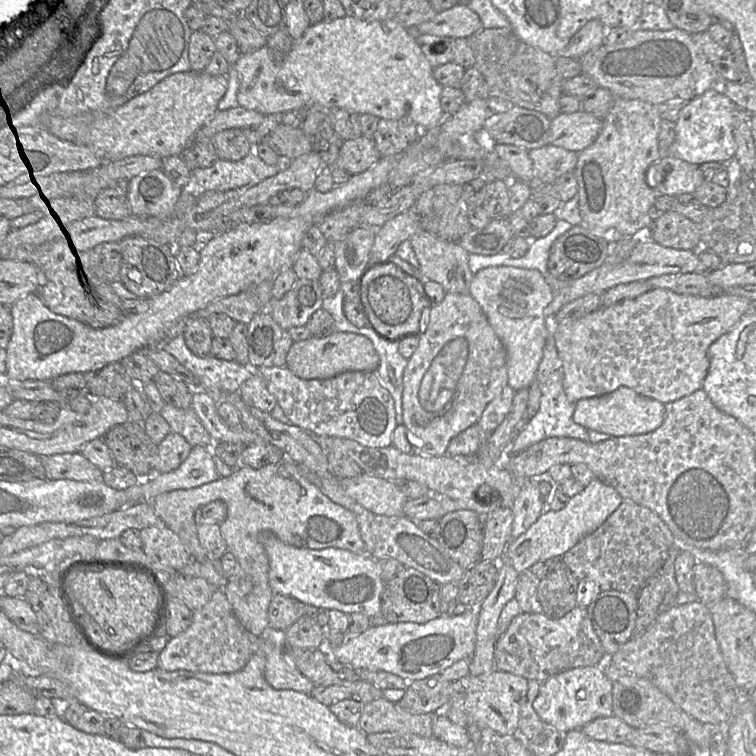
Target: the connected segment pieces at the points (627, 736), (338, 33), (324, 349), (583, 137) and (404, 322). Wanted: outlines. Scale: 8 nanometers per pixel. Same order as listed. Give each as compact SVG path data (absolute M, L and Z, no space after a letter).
M612 715L597 718L585 724L581 731L587 736L608 743L629 743L635 728L626 724L620 718Z
M347 15L334 21L310 25L299 39L294 40L282 62L272 59L267 46L241 54L232 66L240 81L238 104L264 116L297 112L305 105L318 105L326 111L336 107L359 115L371 114L379 119L406 118L421 130L435 128L446 116L440 104L443 87L434 78L433 67L406 28L392 15L380 20L361 20Z
M334 331L330 335L293 342L285 366L301 379L325 379L348 371L376 372L379 355L371 341L360 334Z
M580 109L573 113L559 113L551 119L550 144L581 152L598 137L603 119Z
M390 261L370 265L359 279L360 302L366 311L369 325L386 339L404 333L421 333L421 318L428 314L432 306L423 280L421 275L409 275Z

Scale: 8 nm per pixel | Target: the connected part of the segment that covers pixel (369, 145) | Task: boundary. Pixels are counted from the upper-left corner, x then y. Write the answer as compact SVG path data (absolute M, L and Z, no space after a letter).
M361 135L343 140L335 165L354 175L375 165L381 157L373 137Z

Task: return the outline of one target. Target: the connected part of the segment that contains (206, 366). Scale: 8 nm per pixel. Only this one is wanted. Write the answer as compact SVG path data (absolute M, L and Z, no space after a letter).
M183 335L165 341L161 348L173 356L208 388L225 393L239 391L244 381L253 375L254 370L236 361L217 359L212 355L198 356L186 346Z

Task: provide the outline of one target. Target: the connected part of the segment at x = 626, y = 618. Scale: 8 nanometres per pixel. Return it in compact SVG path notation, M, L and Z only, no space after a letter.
M602 591L586 609L607 656L616 653L634 635L638 594Z

